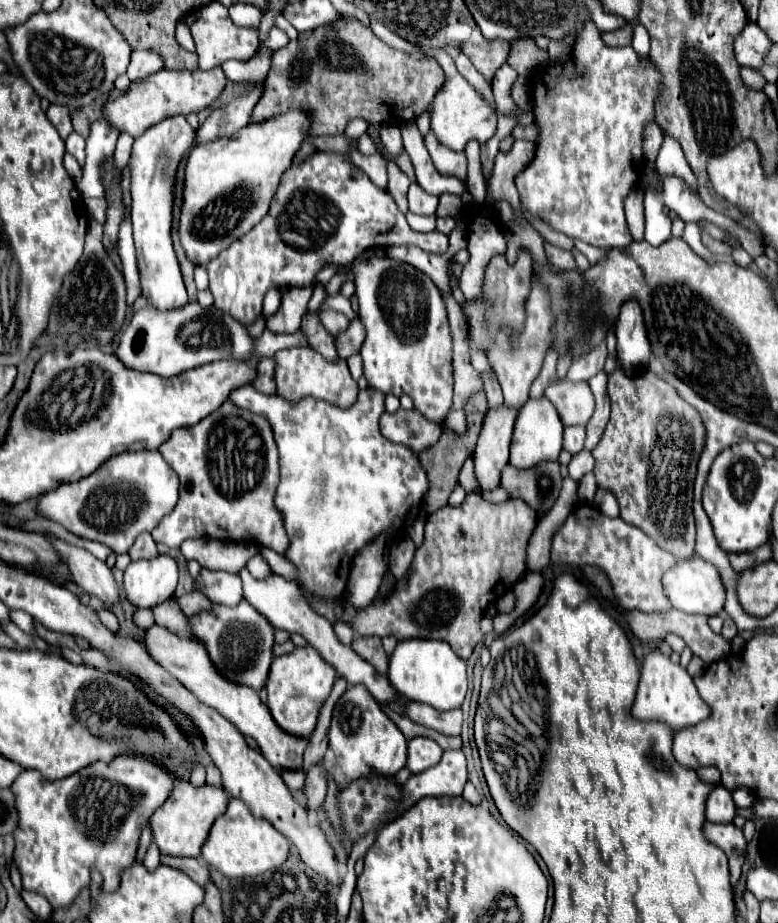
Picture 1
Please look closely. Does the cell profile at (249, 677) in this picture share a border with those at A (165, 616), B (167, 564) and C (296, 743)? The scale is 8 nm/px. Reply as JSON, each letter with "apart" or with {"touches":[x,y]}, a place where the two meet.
{"A":{"touches":[189,628]},"B":"apart","C":{"touches":[219,672]}}

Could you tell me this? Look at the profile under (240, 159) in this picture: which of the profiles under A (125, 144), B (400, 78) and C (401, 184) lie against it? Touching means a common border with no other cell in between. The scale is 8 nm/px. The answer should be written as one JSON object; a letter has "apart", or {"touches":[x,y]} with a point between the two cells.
{"A":"apart","B":{"touches":[272,116]},"C":"apart"}

